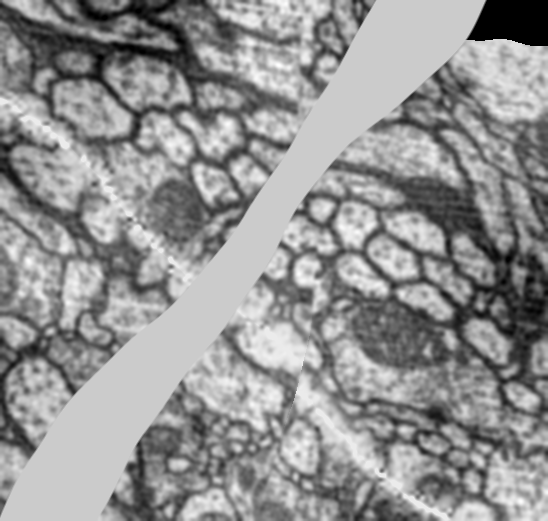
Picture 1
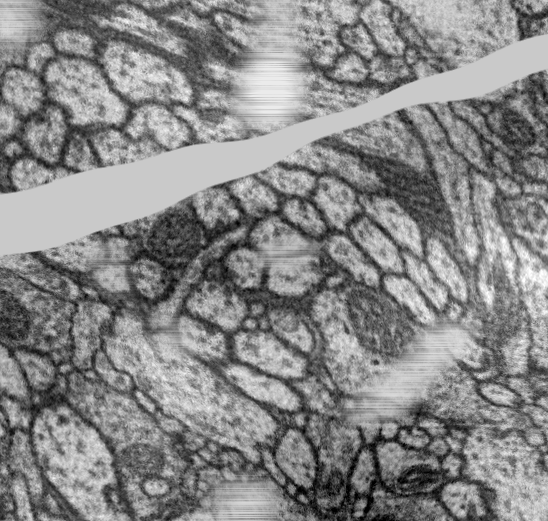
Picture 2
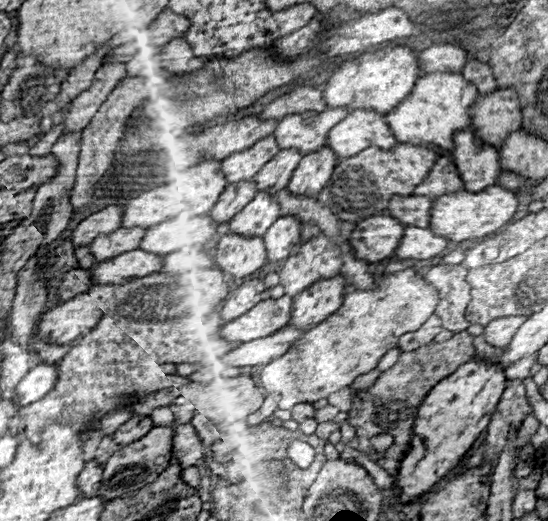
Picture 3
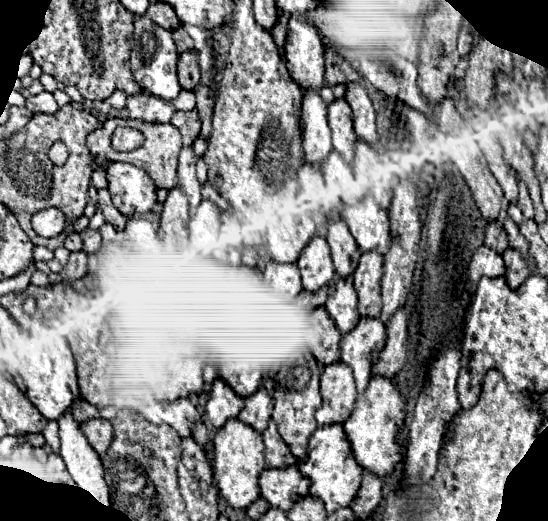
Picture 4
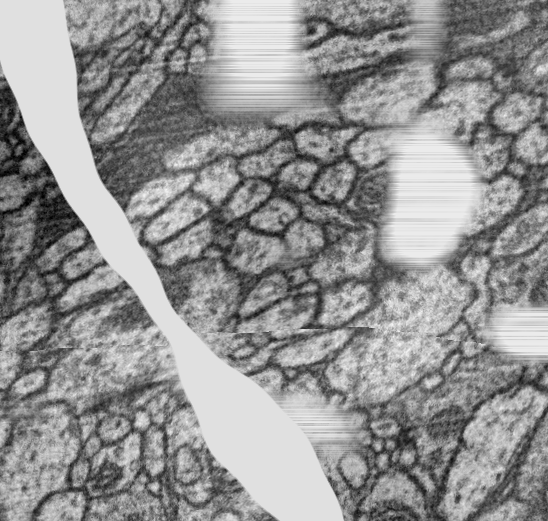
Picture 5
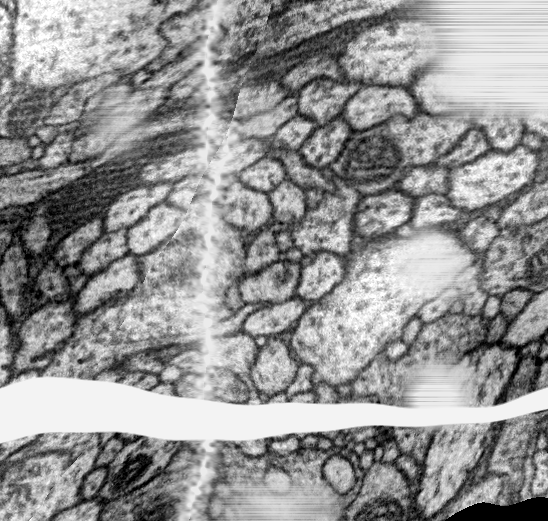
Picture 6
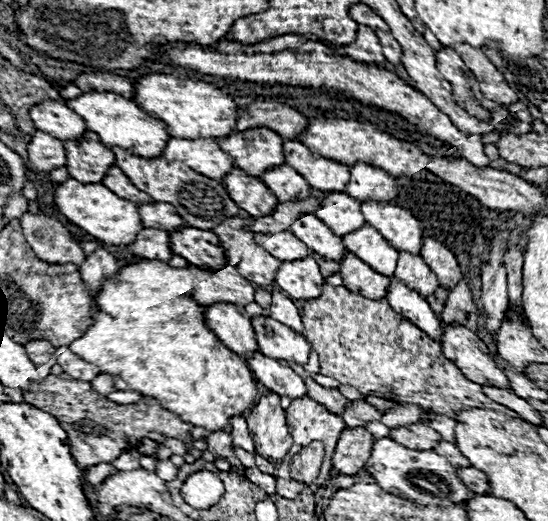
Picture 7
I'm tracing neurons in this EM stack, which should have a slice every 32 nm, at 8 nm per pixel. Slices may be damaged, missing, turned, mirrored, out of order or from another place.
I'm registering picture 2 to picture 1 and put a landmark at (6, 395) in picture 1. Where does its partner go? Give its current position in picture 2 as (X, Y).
(37, 450)

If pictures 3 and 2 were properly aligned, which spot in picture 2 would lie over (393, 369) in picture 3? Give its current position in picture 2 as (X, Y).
(140, 412)

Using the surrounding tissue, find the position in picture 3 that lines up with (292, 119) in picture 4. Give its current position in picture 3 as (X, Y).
(118, 292)

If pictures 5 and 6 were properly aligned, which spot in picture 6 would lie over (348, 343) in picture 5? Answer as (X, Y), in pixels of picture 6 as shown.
(305, 314)

